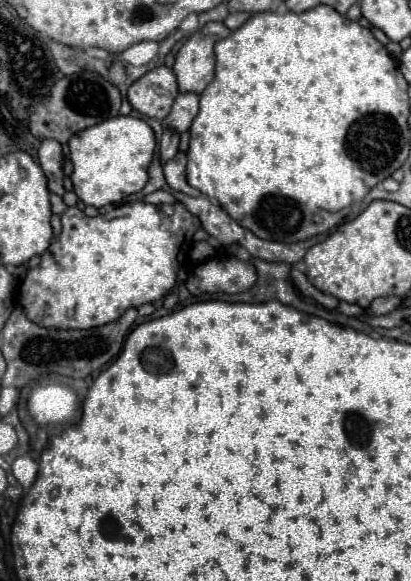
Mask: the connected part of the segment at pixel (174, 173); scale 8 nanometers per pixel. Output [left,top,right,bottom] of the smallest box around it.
[164,152,200,196]

